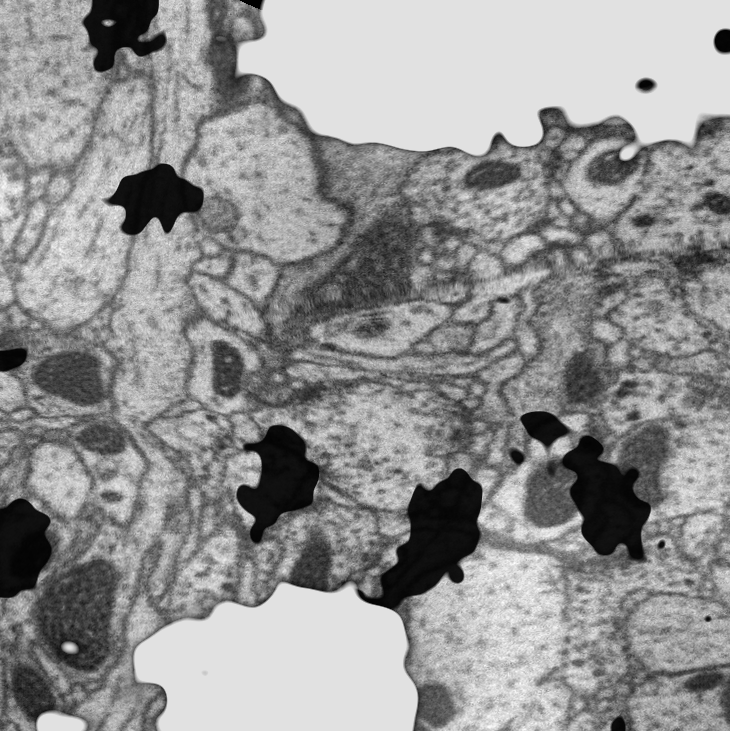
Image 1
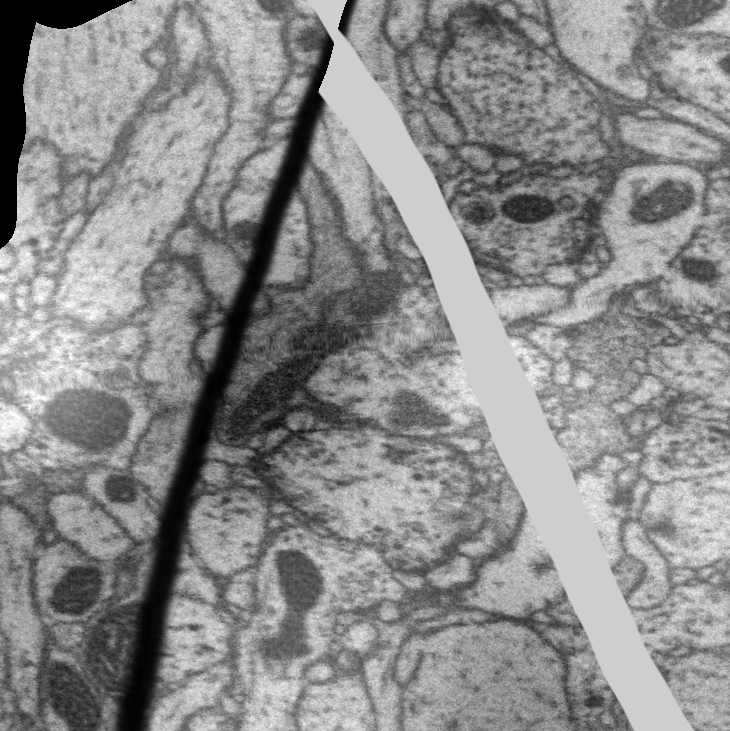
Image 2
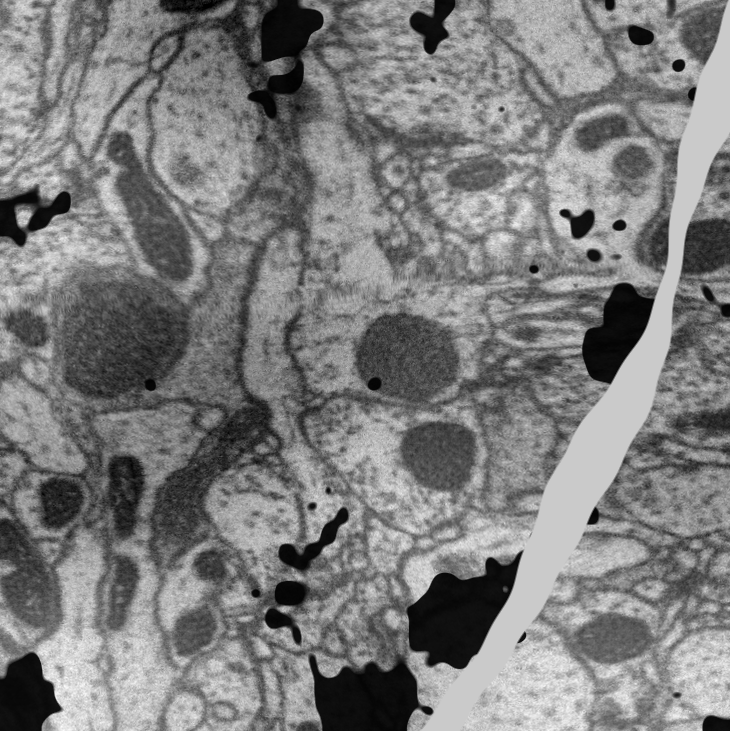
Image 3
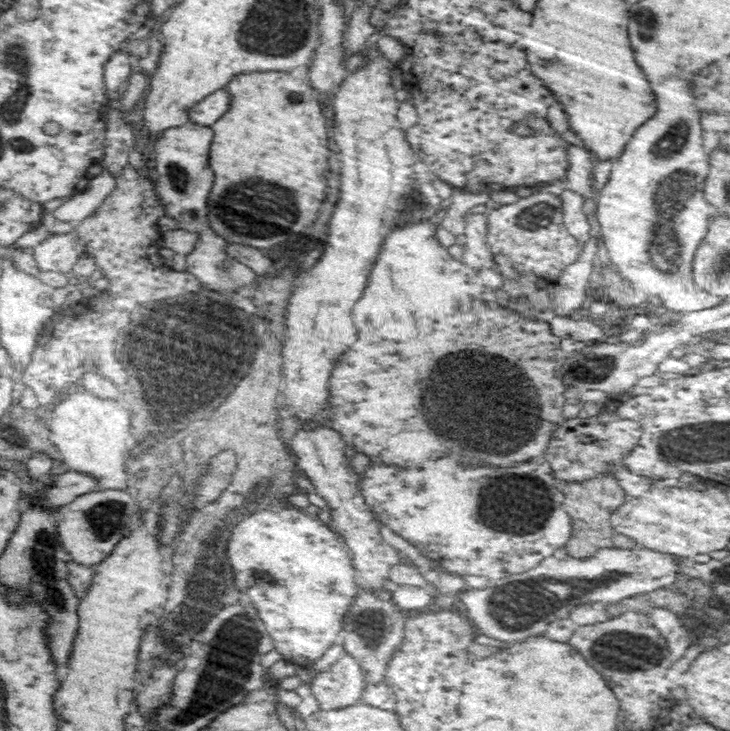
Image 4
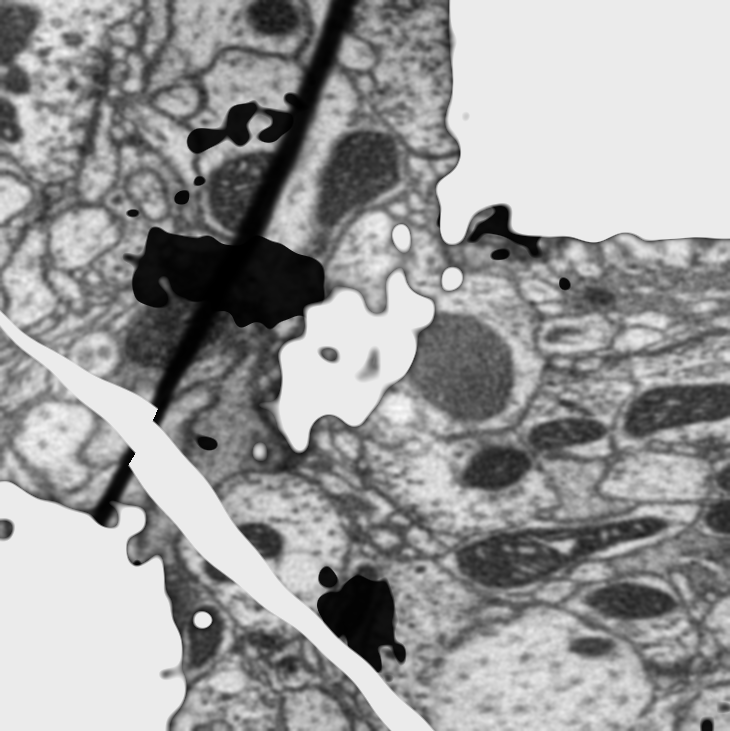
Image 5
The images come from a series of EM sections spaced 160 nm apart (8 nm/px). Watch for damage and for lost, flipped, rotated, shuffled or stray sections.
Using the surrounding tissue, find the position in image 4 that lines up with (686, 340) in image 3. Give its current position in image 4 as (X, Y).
(701, 362)

